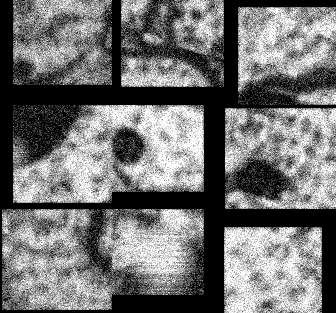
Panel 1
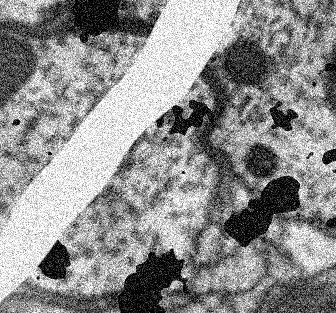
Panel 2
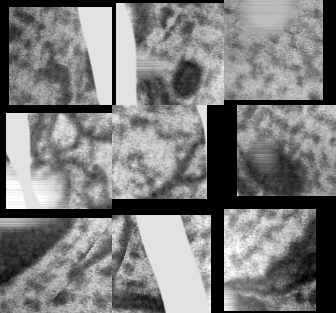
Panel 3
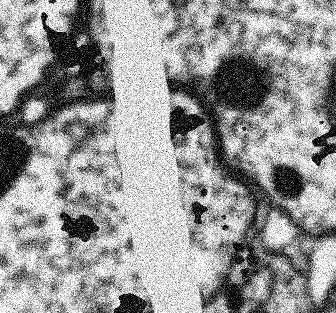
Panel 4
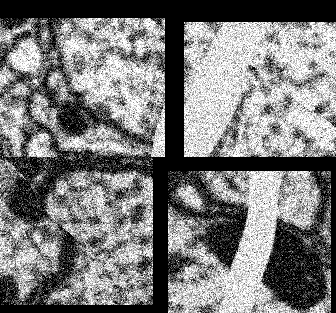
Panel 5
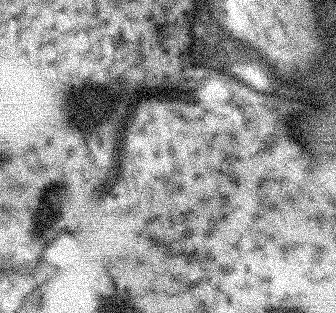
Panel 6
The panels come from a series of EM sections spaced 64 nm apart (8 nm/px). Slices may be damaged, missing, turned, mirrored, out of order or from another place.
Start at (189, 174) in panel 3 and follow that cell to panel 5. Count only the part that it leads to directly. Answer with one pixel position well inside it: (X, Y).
(57, 84)

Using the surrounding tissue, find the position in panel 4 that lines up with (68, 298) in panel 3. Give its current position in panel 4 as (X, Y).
(60, 196)

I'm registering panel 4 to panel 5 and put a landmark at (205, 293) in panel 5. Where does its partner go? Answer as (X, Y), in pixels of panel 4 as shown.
(40, 202)

